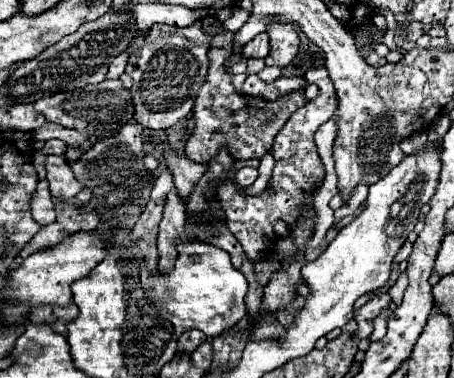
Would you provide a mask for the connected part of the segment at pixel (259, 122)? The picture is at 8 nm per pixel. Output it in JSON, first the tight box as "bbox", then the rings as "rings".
{"bbox":[186,32,308,164],"rings":[[[230,32],[218,34],[210,50],[210,72],[206,84],[198,90],[198,100],[194,106],[196,124],[190,138],[186,140],[186,156],[194,162],[206,164],[224,144],[236,160],[260,160],[270,150],[274,136],[288,122],[288,118],[308,102],[304,90],[278,96],[276,100],[264,100],[236,92],[232,86],[232,74],[228,74],[224,68],[224,62],[232,54],[232,36],[234,34]]]}

